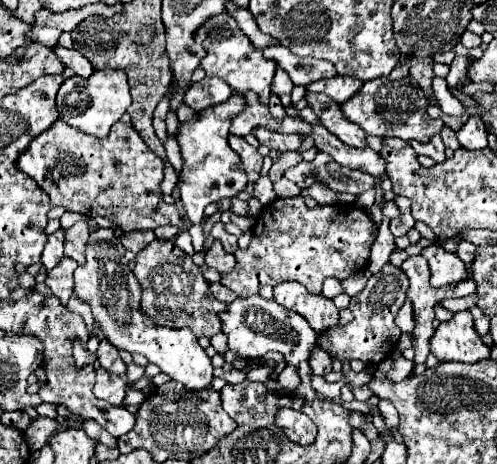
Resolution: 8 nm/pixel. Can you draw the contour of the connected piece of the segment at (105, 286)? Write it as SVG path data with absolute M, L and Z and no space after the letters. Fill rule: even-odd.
M111 227L97 229L95 233L91 233L85 249L85 263L75 269L75 297L87 301L95 325L101 329L101 333L113 347L145 355L149 363L159 365L163 373L183 383L189 391L201 391L211 383L211 359L197 343L197 337L191 333L191 329L167 329L155 325L145 313L141 313L139 281L127 267L125 247Z

